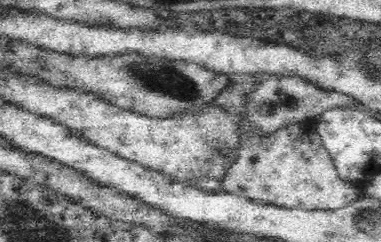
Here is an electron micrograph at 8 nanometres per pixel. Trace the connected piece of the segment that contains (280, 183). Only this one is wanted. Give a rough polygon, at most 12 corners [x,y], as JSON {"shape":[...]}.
{"shape":[[271,74],[234,76],[216,99],[240,121],[223,191],[291,209],[358,198],[314,120],[250,123]]}

